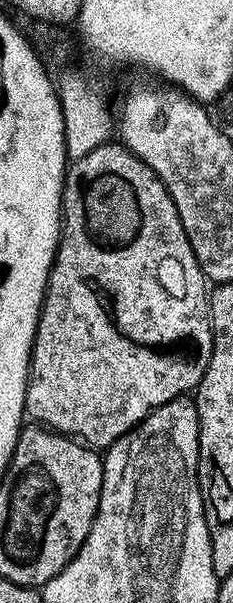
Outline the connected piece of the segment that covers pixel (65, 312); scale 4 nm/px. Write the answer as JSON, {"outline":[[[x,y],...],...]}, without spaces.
{"outline":[[[103,143],[91,150],[91,154],[83,154],[83,158],[68,165],[65,189],[61,195],[61,210],[61,241],[57,243],[57,256],[49,271],[45,301],[41,304],[37,333],[33,339],[33,353],[29,359],[25,415],[42,428],[51,428],[62,436],[71,436],[88,444],[90,448],[104,450],[120,436],[136,428],[159,406],[171,402],[177,396],[192,393],[201,383],[213,353],[213,321],[209,318],[210,293],[207,291],[205,275],[199,270],[199,262],[191,250],[191,242],[183,230],[179,210],[175,210],[175,202],[165,188],[165,183],[155,174],[155,170],[151,170],[151,166],[131,154],[131,150],[124,144]]]}

